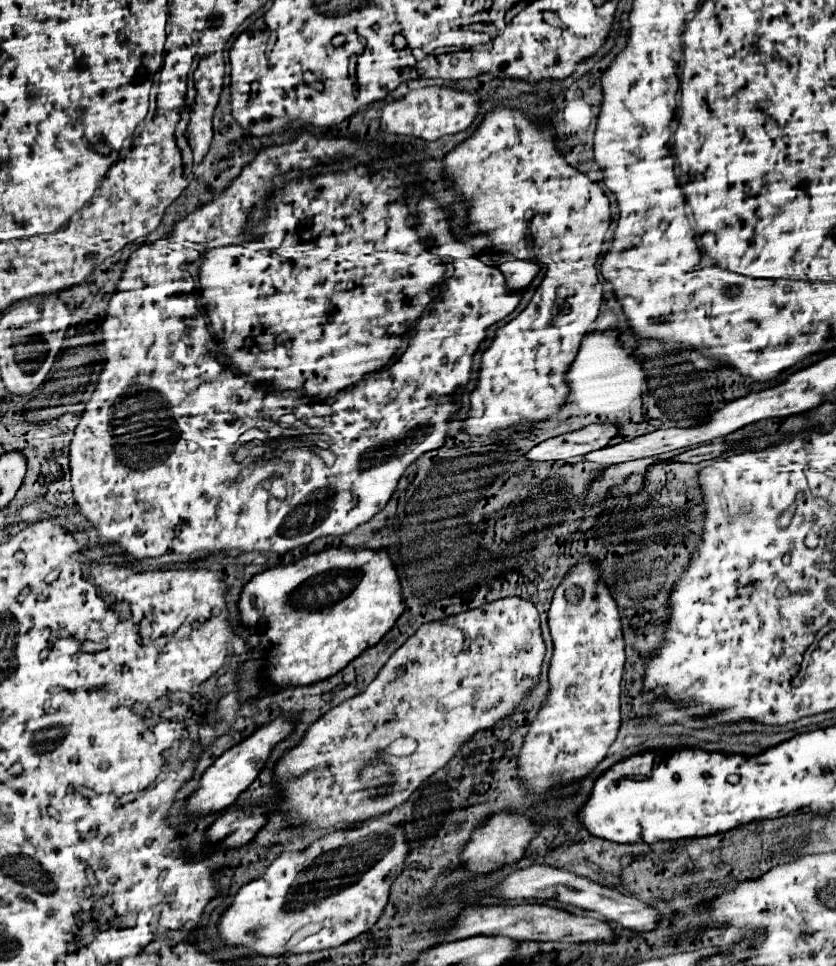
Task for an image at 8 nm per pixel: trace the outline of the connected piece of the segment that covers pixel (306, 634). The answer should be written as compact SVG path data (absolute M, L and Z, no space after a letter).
M328 548L286 566L274 566L256 574L240 594L240 616L246 626L268 618L268 638L274 642L268 656L264 684L312 684L326 680L348 666L366 648L376 646L404 612L400 576L386 550Z

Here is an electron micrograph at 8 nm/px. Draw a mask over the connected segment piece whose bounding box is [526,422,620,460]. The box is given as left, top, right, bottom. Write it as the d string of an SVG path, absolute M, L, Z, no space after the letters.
M590 424L574 432L566 432L554 438L548 438L534 446L526 458L528 460L570 460L580 454L588 454L592 450L600 450L608 446L608 442L620 434L616 424Z

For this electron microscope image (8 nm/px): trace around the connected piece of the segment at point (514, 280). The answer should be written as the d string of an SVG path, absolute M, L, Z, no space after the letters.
M510 258L510 260L504 260L500 264L500 270L504 272L504 276L508 278L508 286L516 288L516 290L522 290L526 288L532 278L538 274L540 270L540 264L536 260L518 260L518 258Z

